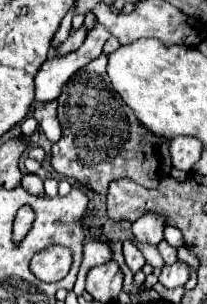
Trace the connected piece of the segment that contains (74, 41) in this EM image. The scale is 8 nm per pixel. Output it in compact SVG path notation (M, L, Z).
M81 27L79 31L71 31L69 39L59 47L59 55L67 55L67 53L75 51L77 47L81 47L83 39L85 39L85 27Z

